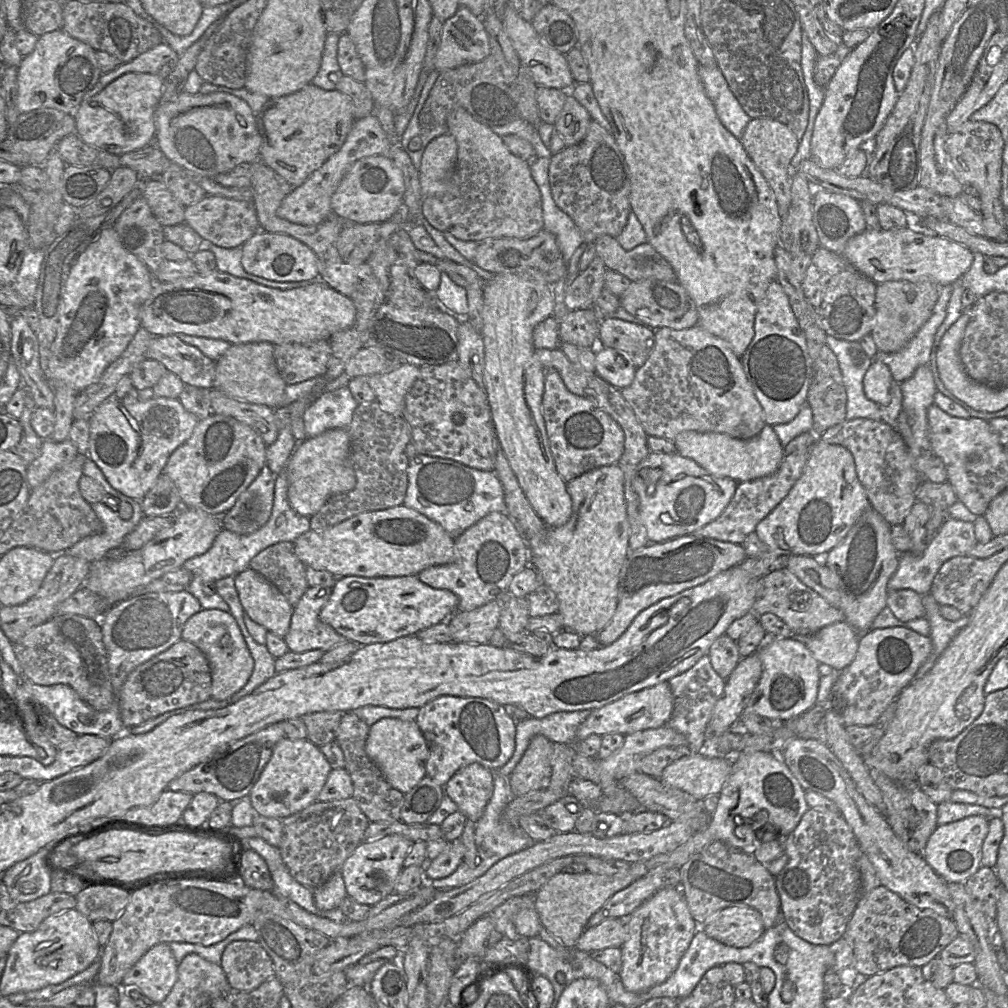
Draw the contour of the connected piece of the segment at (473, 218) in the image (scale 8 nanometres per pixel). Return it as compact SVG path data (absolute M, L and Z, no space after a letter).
M454 108L447 116L448 133L457 142L455 167L445 181L445 189L421 202L421 215L440 232L449 232L464 241L513 237L528 239L543 229L542 201L539 188L530 173L530 162L512 154L502 137L490 127L476 121L464 108Z

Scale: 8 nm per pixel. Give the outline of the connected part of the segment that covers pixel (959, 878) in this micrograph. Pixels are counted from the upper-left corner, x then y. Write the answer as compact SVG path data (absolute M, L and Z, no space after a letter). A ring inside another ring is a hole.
M969 816L945 825L938 825L922 853L927 864L947 883L964 883L981 867L982 845L989 831L989 820Z

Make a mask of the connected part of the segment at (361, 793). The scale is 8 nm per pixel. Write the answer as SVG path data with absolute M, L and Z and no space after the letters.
M342 713L335 741L340 746L345 759L344 769L349 773L353 784L354 798L370 822L400 821L400 811L404 794L393 788L383 777L378 767L370 760L365 751L369 726L354 713Z

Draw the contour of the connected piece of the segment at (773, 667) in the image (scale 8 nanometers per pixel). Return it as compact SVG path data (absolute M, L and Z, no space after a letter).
M792 637L769 638L756 652L762 663L762 674L742 715L757 714L783 723L800 716L817 703L820 663L804 643Z

